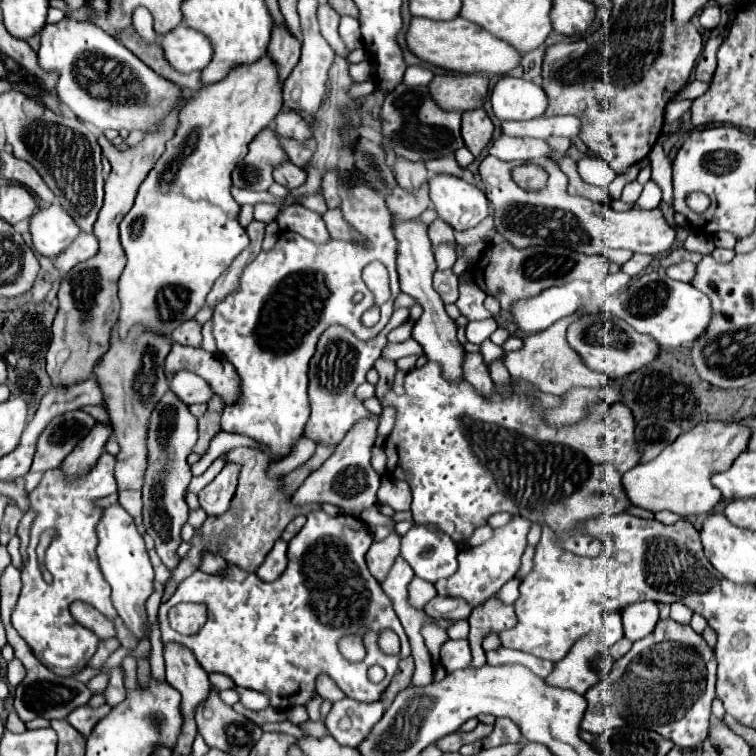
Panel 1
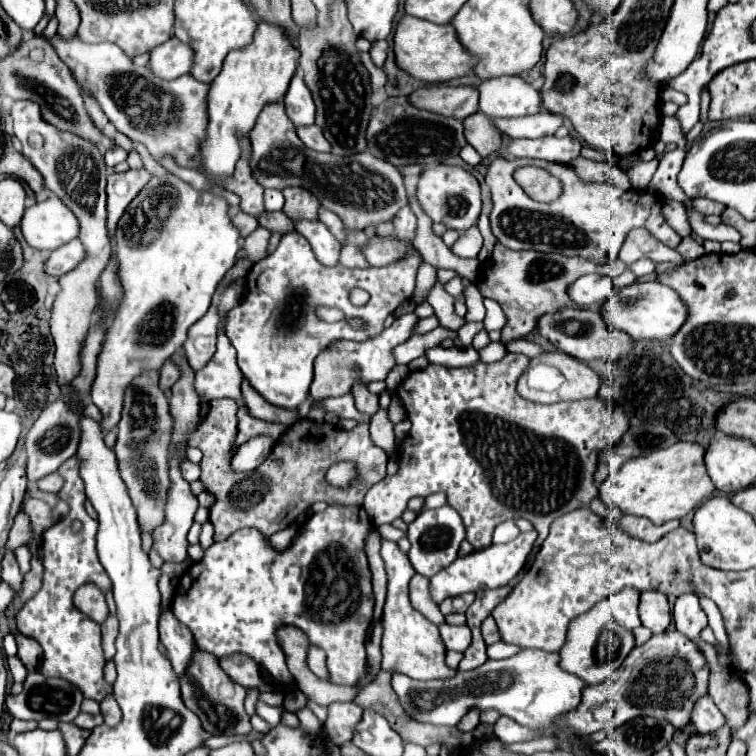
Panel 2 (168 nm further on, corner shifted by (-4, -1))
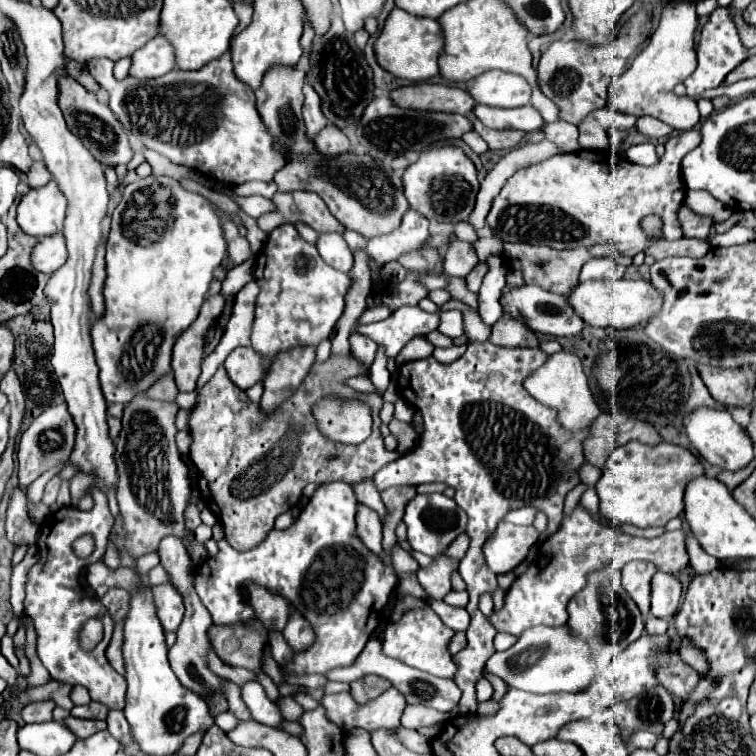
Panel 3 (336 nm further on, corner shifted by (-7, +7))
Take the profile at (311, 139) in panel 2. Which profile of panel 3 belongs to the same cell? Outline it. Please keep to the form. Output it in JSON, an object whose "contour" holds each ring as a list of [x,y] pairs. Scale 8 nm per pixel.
{"contour":[[[327,124],[317,136],[315,136],[315,146],[323,152],[323,154],[341,154],[341,152],[349,152],[351,144],[349,138],[335,126]]]}

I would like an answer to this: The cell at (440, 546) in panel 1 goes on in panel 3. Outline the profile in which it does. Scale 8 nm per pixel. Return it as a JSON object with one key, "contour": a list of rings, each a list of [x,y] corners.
{"contour":[[[417,494],[411,500],[411,504],[407,504],[403,522],[407,524],[407,540],[411,548],[423,552],[429,558],[435,558],[443,554],[459,534],[465,532],[467,514],[457,506],[453,498],[447,498],[445,494],[425,494],[425,496]]]}

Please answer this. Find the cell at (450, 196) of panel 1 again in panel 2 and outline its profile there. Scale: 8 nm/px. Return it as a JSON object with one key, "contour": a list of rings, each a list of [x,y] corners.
{"contour":[[[446,164],[428,166],[422,170],[416,186],[416,200],[434,222],[440,222],[446,228],[452,228],[458,232],[464,232],[470,226],[474,226],[482,208],[478,180],[462,166],[446,166]]]}

